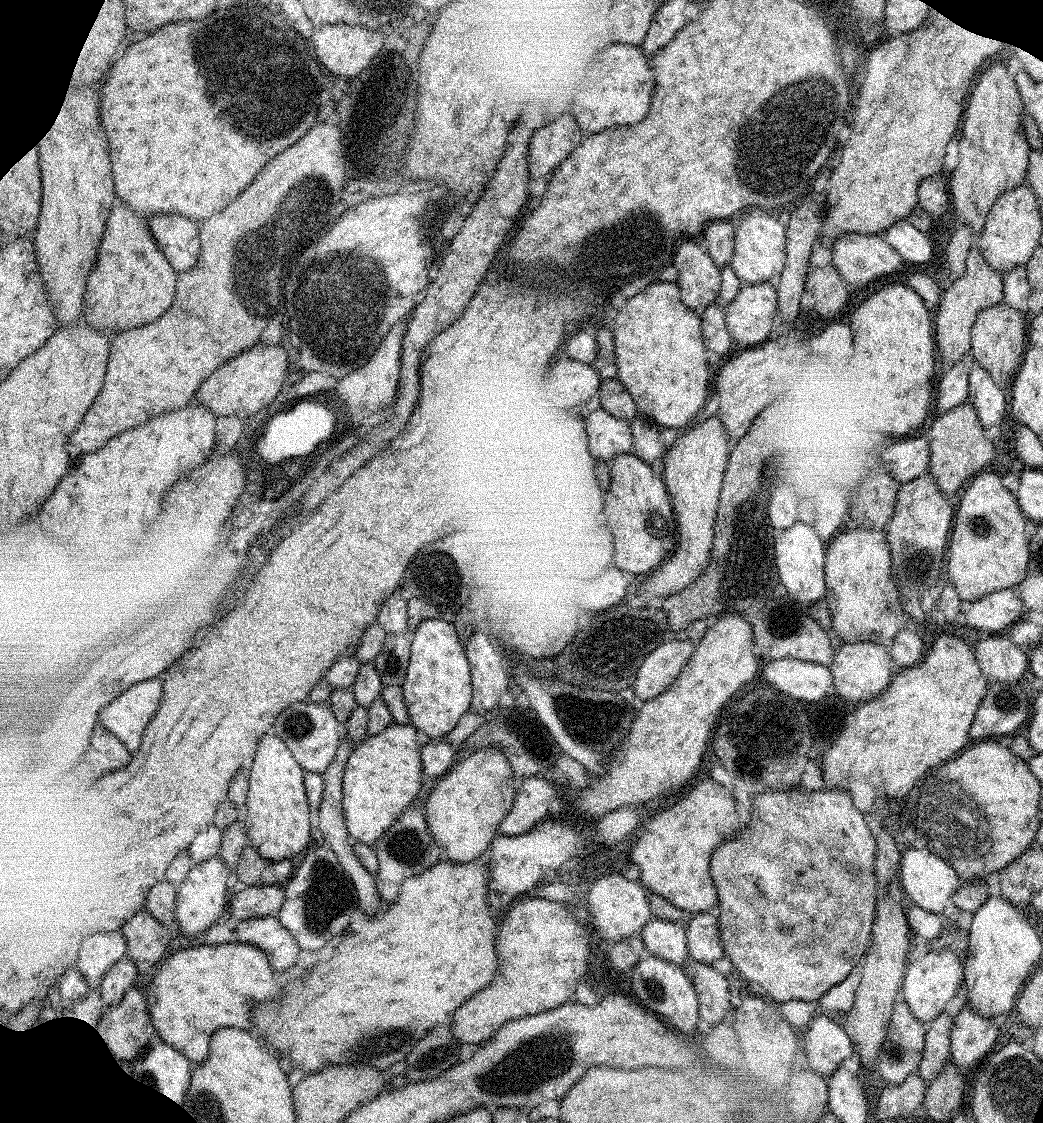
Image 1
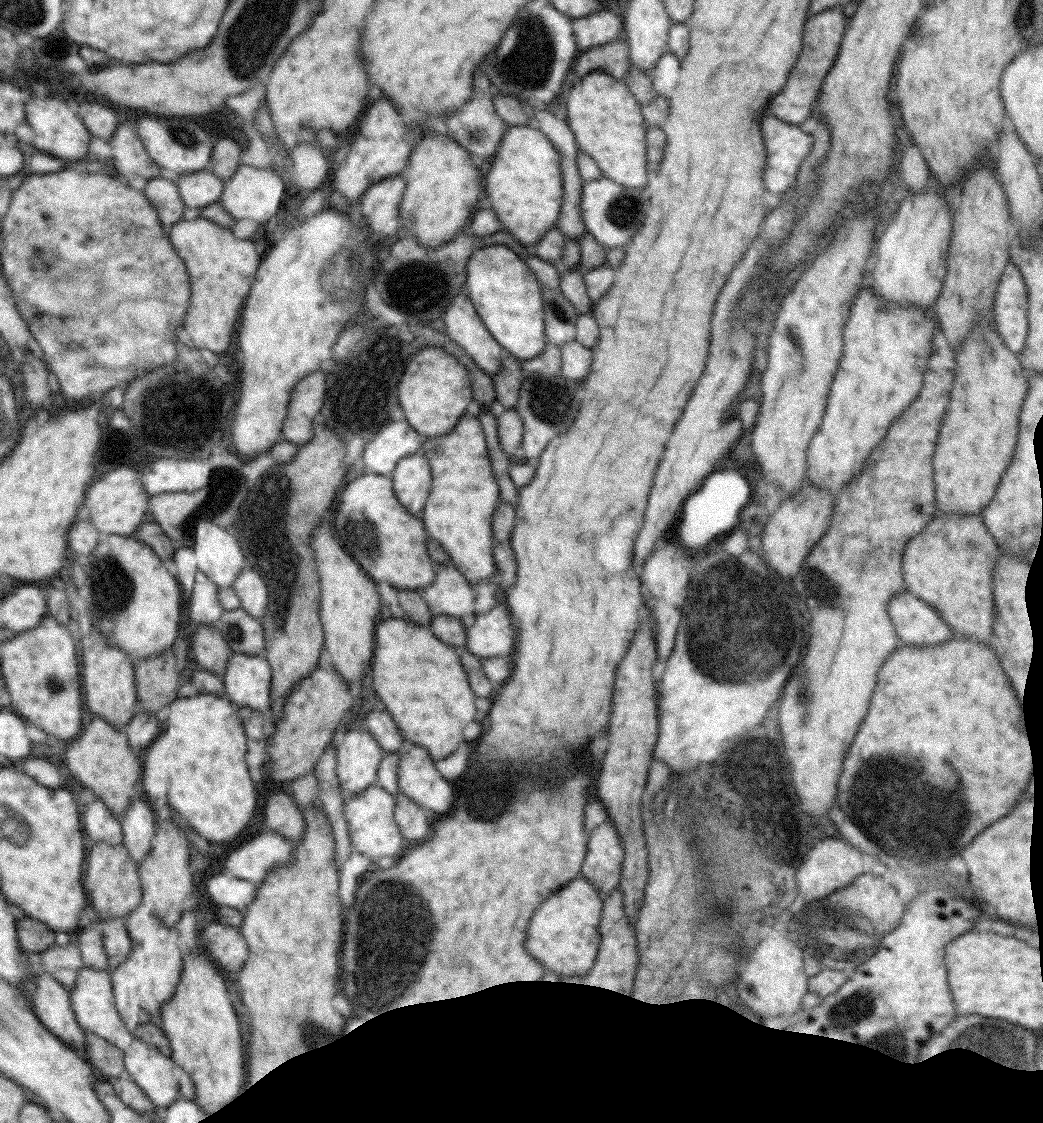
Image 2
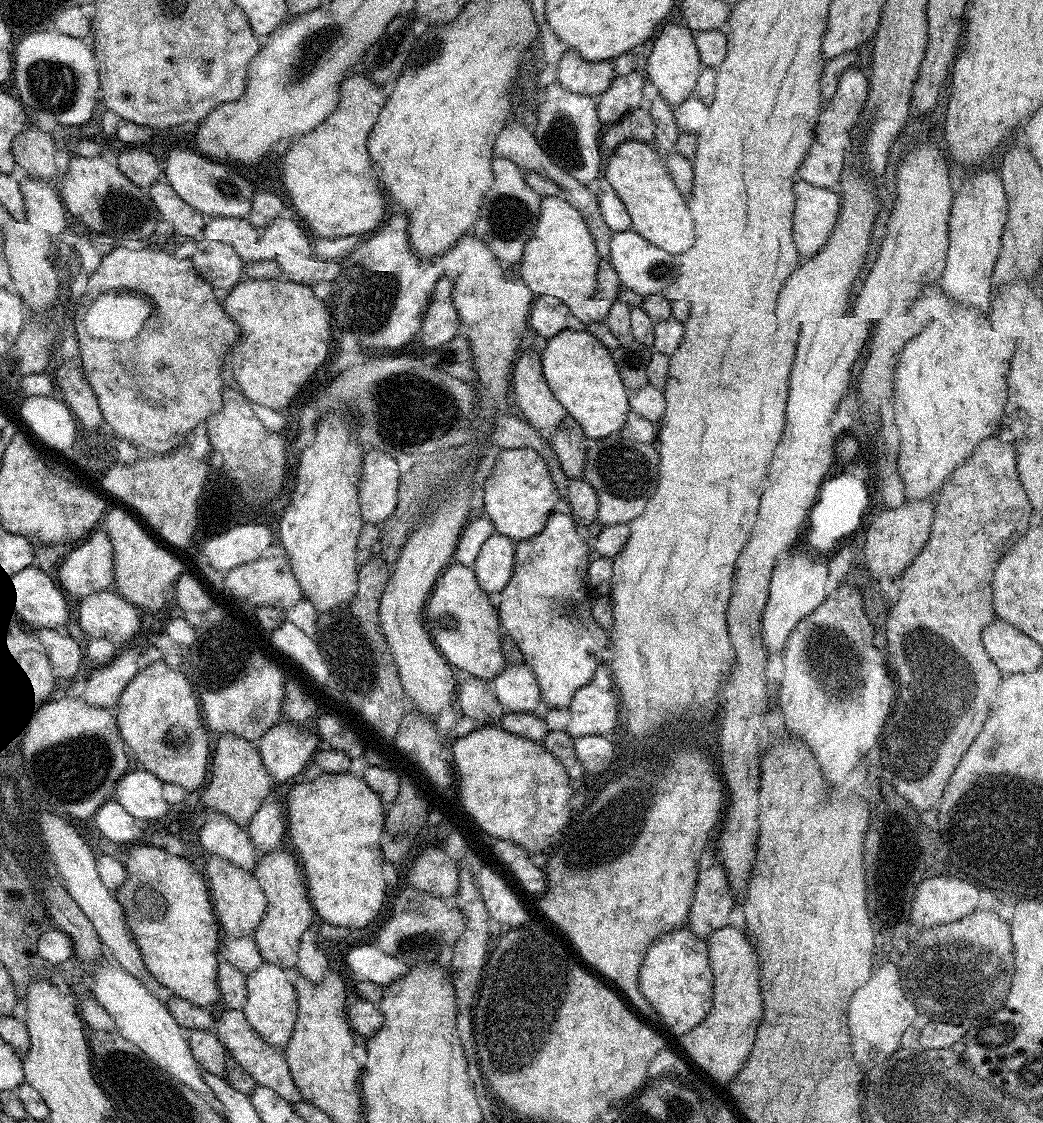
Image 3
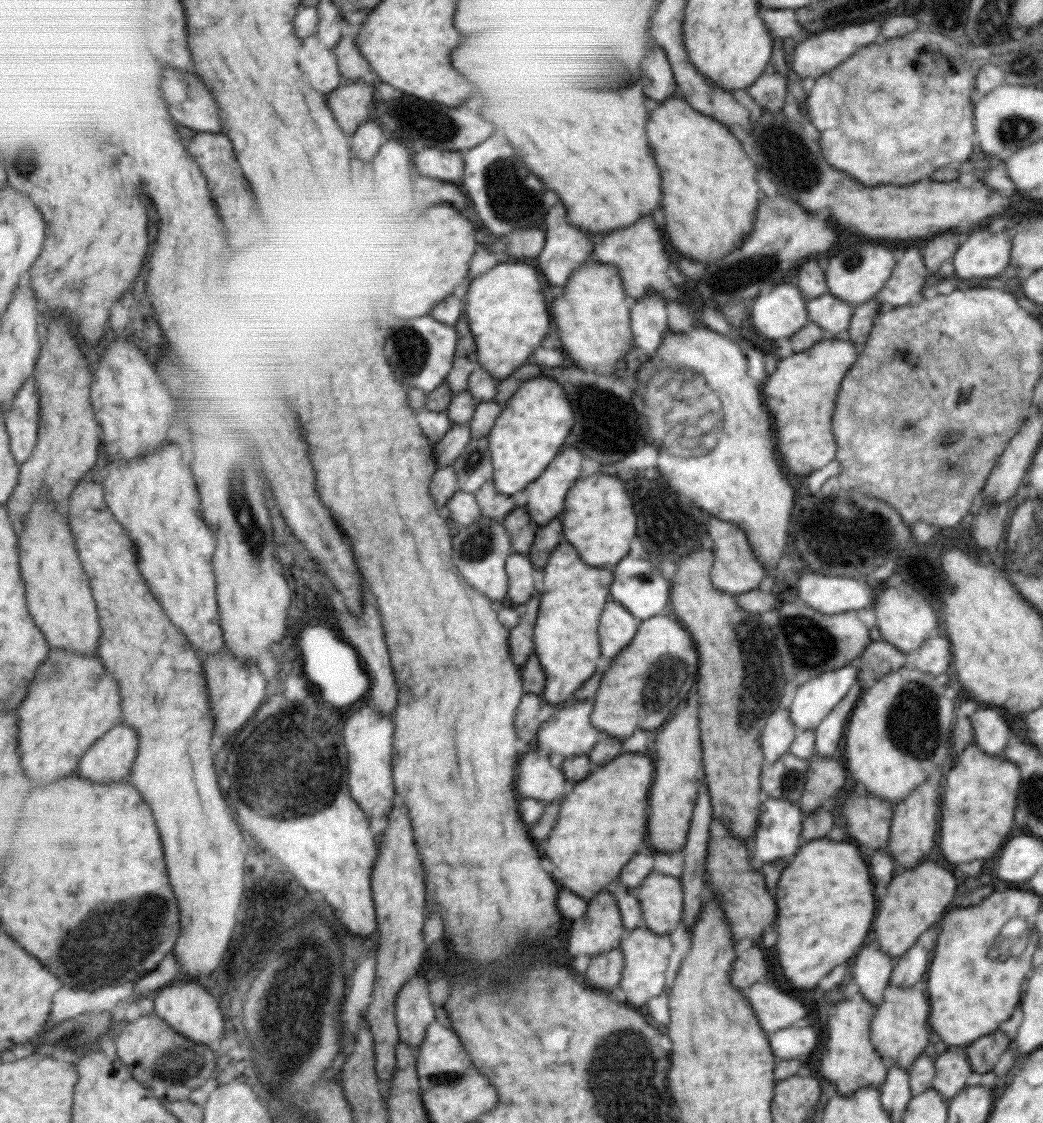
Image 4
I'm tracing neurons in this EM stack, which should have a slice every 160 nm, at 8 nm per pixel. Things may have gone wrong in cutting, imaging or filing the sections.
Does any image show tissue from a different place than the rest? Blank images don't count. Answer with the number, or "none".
none

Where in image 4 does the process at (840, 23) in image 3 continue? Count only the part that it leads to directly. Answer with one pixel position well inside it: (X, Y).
(189, 105)

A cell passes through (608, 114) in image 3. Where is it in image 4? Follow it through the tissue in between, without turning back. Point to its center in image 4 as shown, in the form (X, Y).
(446, 167)

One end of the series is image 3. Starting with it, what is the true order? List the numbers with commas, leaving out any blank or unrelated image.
3, 1, 2, 4

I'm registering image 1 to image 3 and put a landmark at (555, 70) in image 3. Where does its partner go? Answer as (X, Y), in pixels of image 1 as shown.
(307, 954)

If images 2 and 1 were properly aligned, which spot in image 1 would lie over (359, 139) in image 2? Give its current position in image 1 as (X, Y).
(512, 891)

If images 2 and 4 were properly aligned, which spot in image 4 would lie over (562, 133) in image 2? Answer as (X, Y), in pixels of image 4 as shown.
(477, 271)

